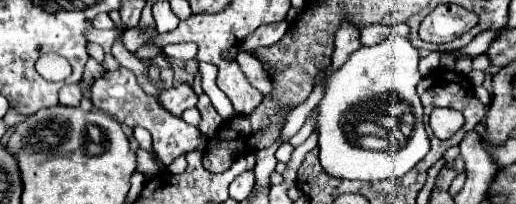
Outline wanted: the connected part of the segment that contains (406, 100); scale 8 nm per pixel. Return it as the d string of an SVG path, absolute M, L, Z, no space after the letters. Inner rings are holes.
M398 33L390 35L388 39L384 39L382 43L374 45L374 47L360 47L358 51L354 51L348 61L328 79L326 91L324 91L324 99L320 101L320 111L318 111L318 121L316 121L316 129L318 129L318 147L320 147L320 163L324 167L324 171L330 176L338 179L360 179L360 181L382 181L382 179L398 179L404 173L408 173L430 149L430 139L426 135L424 129L424 121L422 121L422 105L420 105L420 97L416 95L416 85L420 83L420 73L418 73L418 61L420 61L420 53L418 49L408 41L408 37L402 37ZM360 103L364 109L364 117L374 121L374 111L378 107L384 107L382 103L386 103L386 111L390 105L400 105L400 109L406 109L412 117L414 129L410 133L410 137L398 137L398 147L396 151L368 151L364 147L360 147L358 143L350 143L350 137L346 137L348 133L348 123L350 117L360 117Z

